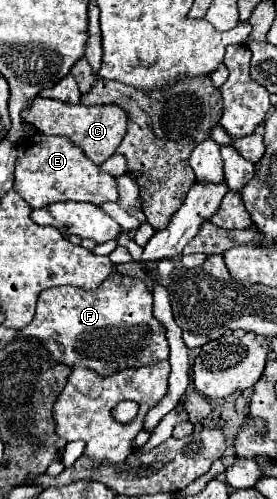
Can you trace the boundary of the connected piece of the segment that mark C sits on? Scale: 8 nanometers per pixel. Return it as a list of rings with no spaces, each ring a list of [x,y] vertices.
[[[35,99],[35,103],[29,107],[29,111],[23,113],[25,121],[31,123],[37,131],[45,135],[61,135],[73,141],[75,147],[79,147],[95,165],[101,165],[105,159],[109,159],[119,143],[125,137],[127,131],[127,113],[117,105],[93,105],[87,107],[83,103],[71,105],[61,103],[55,99]]]

